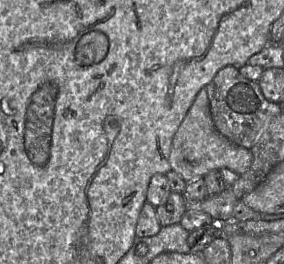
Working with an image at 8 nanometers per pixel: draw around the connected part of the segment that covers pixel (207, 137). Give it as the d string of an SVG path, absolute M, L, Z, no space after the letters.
M201 89L173 137L169 155L171 170L188 183L214 170L229 169L241 175L249 170L252 161L250 149L232 143L216 130L210 115L206 89Z

